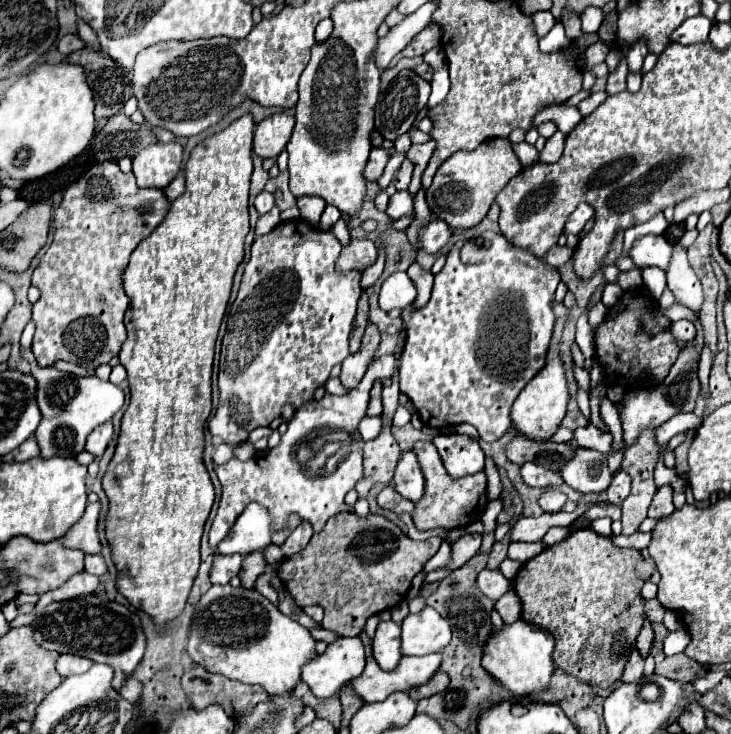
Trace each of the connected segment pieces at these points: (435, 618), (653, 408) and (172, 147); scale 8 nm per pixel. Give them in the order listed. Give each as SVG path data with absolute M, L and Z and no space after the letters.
M425 607L419 613L409 613L401 625L401 653L429 655L441 653L451 641L451 625L433 609Z
M689 341L677 361L673 363L669 375L665 377L665 381L655 387L655 389L635 389L635 391L629 391L623 399L623 405L619 409L619 415L621 415L621 421L623 421L623 435L625 435L625 447L629 447L637 435L645 429L651 429L651 427L659 427L661 423L665 423L667 419L671 419L673 415L685 411L685 413L691 413L695 409L695 401L701 393L701 383L699 383L699 377L697 377L697 365L699 365L699 353L695 351L695 341Z
M155 143L133 159L133 173L139 187L165 189L181 171L181 143Z

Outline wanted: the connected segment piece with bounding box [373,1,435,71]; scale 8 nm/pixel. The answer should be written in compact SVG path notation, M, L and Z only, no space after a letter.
M427 1L423 7L419 7L415 13L405 17L399 25L395 25L385 37L379 39L377 49L375 49L375 65L383 71L395 55L399 55L411 41L413 37L425 29L431 23L431 11L435 9L435 1Z

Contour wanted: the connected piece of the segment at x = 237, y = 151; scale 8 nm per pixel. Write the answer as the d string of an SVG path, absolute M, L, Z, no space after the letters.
M243 115L241 119L233 121L227 129L223 129L221 133L205 139L201 145L197 145L191 151L191 157L189 157L189 161L185 165L185 179L187 179L185 193L175 203L171 203L171 209L169 209L167 217L163 219L163 223L135 247L135 251L131 253L129 265L127 265L127 269L123 273L123 287L125 287L125 293L131 299L131 302L124 319L127 339L121 345L119 359L121 359L121 365L127 369L131 401L129 401L129 407L123 413L123 419L121 419L121 431L119 431L119 437L117 437L115 455L113 455L109 467L107 467L107 473L101 479L105 495L109 499L109 511L107 511L107 517L105 517L105 533L107 533L107 541L111 545L113 563L117 567L117 591L133 607L145 611L155 621L155 627L159 631L163 631L163 627L169 621L179 617L179 613L185 607L185 601L189 597L191 585L193 585L197 569L199 569L199 541L201 541L201 535L203 535L203 525L205 525L205 521L209 517L209 511L211 511L213 499L215 499L215 491L213 491L209 473L207 473L207 469L203 465L203 447L205 447L203 431L205 431L205 421L207 421L207 417L211 413L211 373L213 373L215 339L217 339L217 331L221 327L225 309L227 309L233 275L235 275L239 263L243 261L243 245L245 245L245 237L249 233L247 199L249 199L249 179L251 179L251 173L253 173L253 163L251 163L253 127L255 127L253 117L251 115Z

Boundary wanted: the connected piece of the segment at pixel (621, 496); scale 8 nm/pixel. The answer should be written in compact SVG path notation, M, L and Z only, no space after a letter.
M619 469L613 475L613 481L611 481L609 489L607 489L607 501L613 503L613 505L621 505L627 499L629 489L631 489L631 477L625 471Z

